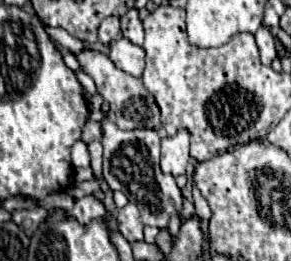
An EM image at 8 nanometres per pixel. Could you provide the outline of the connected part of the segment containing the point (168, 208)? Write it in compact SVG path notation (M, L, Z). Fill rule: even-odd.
M107 117L101 119L103 123L103 177L111 189L119 189L127 195L131 203L135 203L141 211L141 221L151 227L167 229L167 223L173 213L181 209L181 191L173 179L173 175L165 175L159 167L159 147L161 137L159 131L153 129L133 129L123 131L113 125Z

